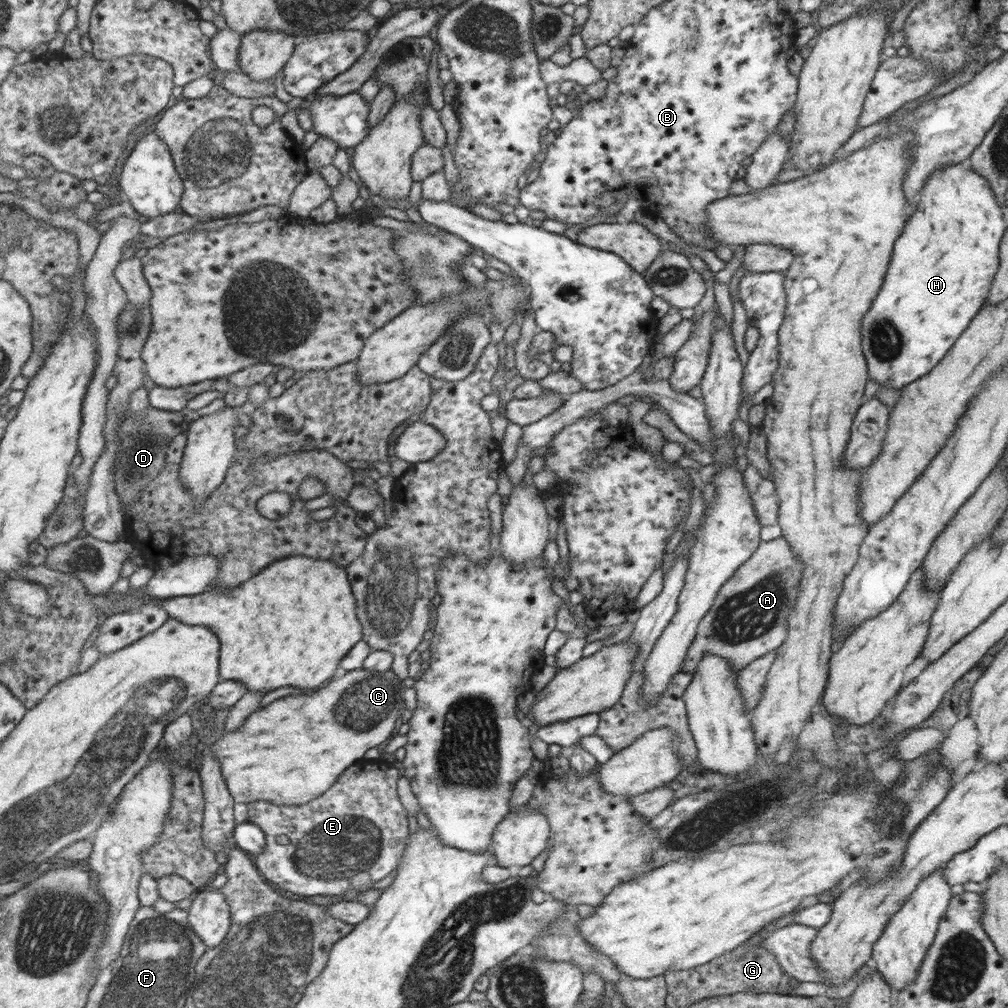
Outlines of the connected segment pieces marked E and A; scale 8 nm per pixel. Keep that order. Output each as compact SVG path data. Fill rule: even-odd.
M361 758L319 799L297 806L273 805L270 801L249 803L247 820L260 826L266 832L267 839L263 854L253 857L258 869L268 877L270 883L303 897L327 894L338 898L348 890L362 892L369 889L372 882L381 880L395 868L397 858L402 856L404 850L407 820L405 810L395 794L397 778L399 774L395 768L391 768L389 761L382 758L371 761ZM285 835L290 843L279 844L277 838Z
M783 537L760 542L750 558L717 592L713 607L698 624L682 672L695 674L702 656L707 655L723 657L738 672L777 650L786 638L787 619L797 600L803 569L804 564Z

